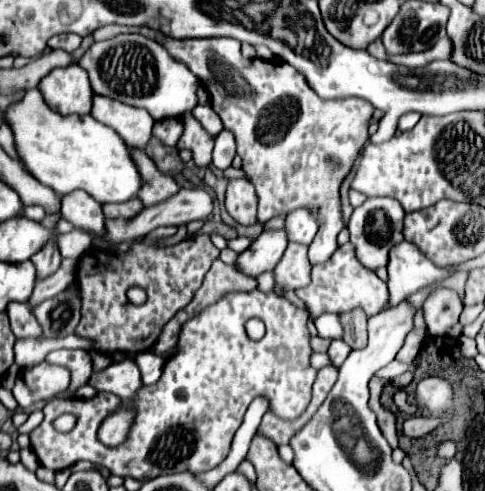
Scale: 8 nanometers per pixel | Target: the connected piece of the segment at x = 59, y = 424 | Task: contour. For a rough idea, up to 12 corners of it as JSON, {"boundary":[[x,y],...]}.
{"boundary":[[64,414],[54,421],[54,427],[68,432],[75,426],[76,418]]}

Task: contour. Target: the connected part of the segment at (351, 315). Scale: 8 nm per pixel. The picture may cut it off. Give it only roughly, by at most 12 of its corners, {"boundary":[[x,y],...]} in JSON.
{"boundary":[[345,312],[341,340],[351,348],[367,342],[367,314]]}

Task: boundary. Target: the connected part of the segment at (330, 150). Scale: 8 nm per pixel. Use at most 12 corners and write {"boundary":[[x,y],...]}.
{"boundary":[[235,38],[175,40],[259,196],[307,208],[327,262],[375,108],[323,100]]}

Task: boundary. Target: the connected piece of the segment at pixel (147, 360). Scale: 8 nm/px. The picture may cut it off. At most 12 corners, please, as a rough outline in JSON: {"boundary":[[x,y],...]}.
{"boundary":[[153,352],[137,354],[143,384],[155,384],[165,360]]}

